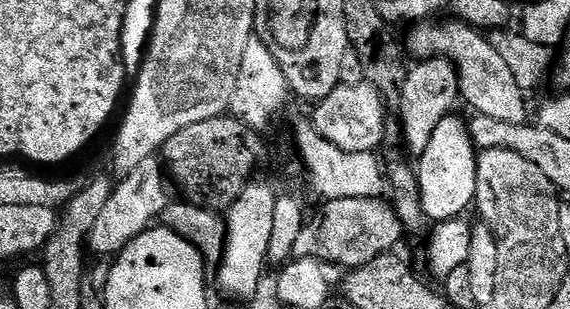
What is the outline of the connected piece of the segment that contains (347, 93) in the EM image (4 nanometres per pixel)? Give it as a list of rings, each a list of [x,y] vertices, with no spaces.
[[[341,83],[334,91],[330,91],[330,95],[323,97],[315,109],[315,127],[327,141],[334,143],[334,147],[342,147],[342,151],[351,153],[375,154],[384,145],[386,102],[373,85]]]

